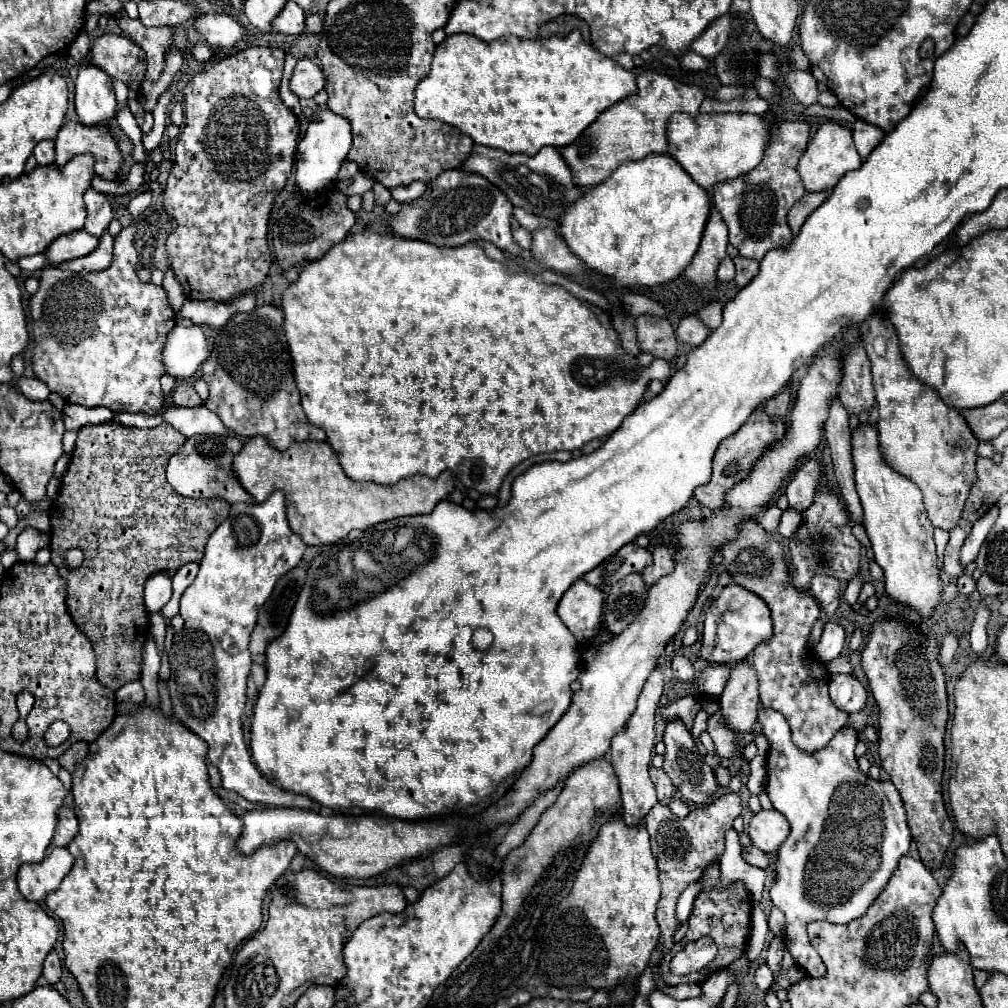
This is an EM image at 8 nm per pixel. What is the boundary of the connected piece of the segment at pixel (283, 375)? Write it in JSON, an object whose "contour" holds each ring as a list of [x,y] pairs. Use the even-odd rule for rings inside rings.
{"contour":[[[274,304],[258,306],[252,314],[236,314],[226,322],[210,358],[202,364],[202,378],[210,388],[206,408],[218,414],[228,432],[246,438],[260,434],[278,450],[286,450],[292,440],[326,440],[326,432],[314,428],[300,406],[282,320],[282,310]]]}

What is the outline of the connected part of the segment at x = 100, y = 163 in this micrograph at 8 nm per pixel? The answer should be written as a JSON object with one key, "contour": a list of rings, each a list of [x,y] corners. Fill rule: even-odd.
{"contour":[[[68,122],[56,136],[56,164],[64,166],[70,158],[80,154],[94,156],[94,170],[104,180],[114,180],[116,170],[122,166],[122,152],[106,126],[84,126]]]}

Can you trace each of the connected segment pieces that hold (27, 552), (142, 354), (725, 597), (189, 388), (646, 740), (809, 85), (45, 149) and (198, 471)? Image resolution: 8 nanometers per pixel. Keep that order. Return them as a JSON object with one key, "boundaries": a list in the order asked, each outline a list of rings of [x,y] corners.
{"boundaries":[[[[24,528],[18,536],[16,552],[18,552],[18,558],[22,562],[32,562],[36,552],[42,548],[48,548],[48,546],[50,546],[50,534],[48,532],[40,532],[36,528]]],[[[142,192],[136,194],[132,198],[132,202],[128,204],[128,212],[132,214],[132,222],[128,228],[122,228],[122,232],[118,234],[118,238],[114,240],[114,260],[112,266],[108,270],[102,272],[66,272],[60,270],[56,266],[44,268],[42,270],[42,278],[40,278],[40,288],[38,292],[30,298],[30,318],[32,318],[32,334],[34,334],[34,356],[32,356],[32,368],[36,378],[40,378],[52,392],[58,392],[66,402],[74,402],[74,404],[82,404],[82,406],[104,406],[112,412],[144,412],[144,414],[158,414],[164,408],[164,400],[162,400],[162,390],[160,390],[160,378],[166,372],[164,364],[162,364],[162,348],[166,344],[166,336],[170,334],[170,330],[176,326],[176,314],[168,304],[166,292],[164,288],[156,286],[156,284],[144,284],[138,280],[136,276],[136,264],[138,264],[138,254],[134,250],[134,234],[136,234],[136,224],[138,218],[142,216],[142,212],[150,206],[150,192]]],[[[730,584],[722,594],[712,602],[704,620],[704,638],[702,638],[702,658],[710,664],[728,664],[734,666],[750,656],[750,652],[764,640],[770,640],[772,618],[766,602],[752,594],[750,590]]],[[[180,382],[180,384],[174,388],[172,402],[174,402],[176,406],[186,406],[186,408],[192,408],[192,406],[200,406],[200,404],[202,404],[202,400],[200,400],[200,396],[196,394],[194,386],[188,384],[188,382]]],[[[656,668],[650,674],[644,690],[640,692],[638,706],[636,706],[634,714],[630,716],[630,720],[626,722],[626,726],[611,741],[610,762],[614,764],[614,770],[616,770],[618,780],[620,780],[620,792],[622,792],[622,802],[624,802],[622,820],[628,826],[642,824],[644,816],[658,802],[656,800],[654,784],[650,782],[650,776],[648,776],[648,768],[650,768],[650,760],[652,760],[653,755],[652,751],[656,744],[655,717],[656,710],[658,710],[658,702],[660,702],[660,696],[662,696],[662,688],[664,688],[662,672]]],[[[790,70],[786,74],[786,88],[802,106],[812,106],[818,102],[818,82],[814,80],[812,72]]],[[[44,140],[34,148],[34,156],[40,166],[54,164],[54,140]]],[[[194,436],[184,442],[182,448],[170,458],[166,466],[168,484],[182,496],[188,498],[224,498],[228,502],[248,502],[252,504],[252,496],[240,486],[232,472],[232,460],[240,452],[244,442],[234,436]]]]}

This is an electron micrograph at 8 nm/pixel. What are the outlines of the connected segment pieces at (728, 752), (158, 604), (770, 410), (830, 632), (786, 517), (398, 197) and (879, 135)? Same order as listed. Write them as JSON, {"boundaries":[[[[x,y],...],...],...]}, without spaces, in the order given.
{"boundaries":[[[[720,710],[710,716],[710,720],[708,720],[708,734],[710,734],[712,740],[714,740],[714,746],[716,746],[718,756],[722,756],[722,758],[740,756],[740,758],[742,758],[742,768],[740,768],[740,772],[742,772],[742,776],[750,776],[748,760],[742,756],[740,746],[738,746],[738,742],[740,742],[742,736],[738,736],[738,732],[730,732],[730,728],[726,728]]],[[[158,572],[146,582],[144,604],[150,614],[160,612],[160,608],[170,600],[170,596],[172,596],[172,580],[166,572]]],[[[784,388],[780,394],[776,394],[774,398],[770,398],[764,404],[764,412],[776,418],[786,418],[788,408],[790,408],[790,390],[788,388]]],[[[830,620],[824,626],[824,632],[822,632],[820,642],[814,646],[814,656],[818,660],[822,660],[822,662],[834,660],[834,658],[838,658],[842,654],[844,642],[846,642],[844,628],[836,620]]],[[[792,508],[784,510],[780,526],[778,526],[778,534],[784,538],[790,538],[792,532],[796,532],[796,528],[800,526],[800,520],[802,520],[802,514],[798,514],[796,510],[792,510]]],[[[412,182],[410,186],[398,186],[392,190],[392,198],[396,202],[412,202],[418,200],[426,190],[426,182]]],[[[864,120],[854,122],[854,144],[862,160],[866,160],[866,156],[872,152],[872,148],[880,144],[882,138],[884,138],[884,132],[878,126],[866,124]]]]}

